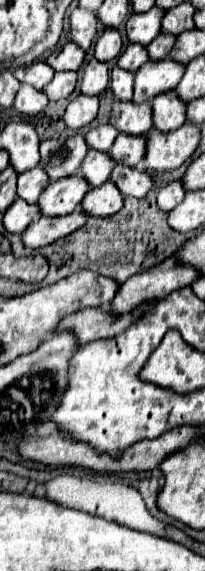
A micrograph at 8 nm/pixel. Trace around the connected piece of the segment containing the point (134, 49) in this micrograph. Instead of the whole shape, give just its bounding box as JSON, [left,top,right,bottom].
[119,43,149,71]

